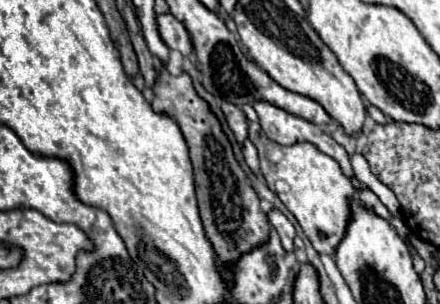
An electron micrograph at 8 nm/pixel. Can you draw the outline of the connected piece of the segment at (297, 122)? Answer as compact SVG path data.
M255 102L253 108L257 110L259 114L259 122L261 122L261 128L265 130L265 134L279 142L279 144L295 144L295 142L311 142L315 144L319 150L323 150L325 154L333 156L343 174L345 176L353 176L353 170L351 170L351 162L349 162L349 156L347 152L343 150L343 146L339 146L329 134L321 132L321 128L301 116L295 116L295 114L289 114L287 110L271 104L271 102Z

